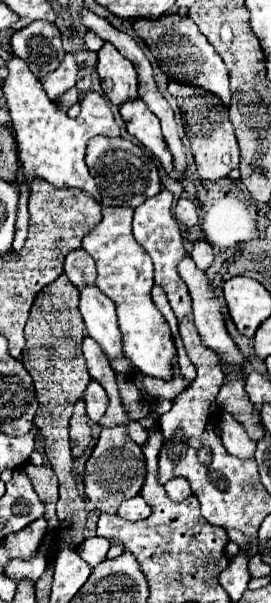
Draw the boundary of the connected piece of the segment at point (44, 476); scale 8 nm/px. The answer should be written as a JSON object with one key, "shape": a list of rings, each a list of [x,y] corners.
{"shape":[[[27,464],[27,476],[37,492],[37,496],[41,498],[41,502],[45,504],[45,520],[49,524],[49,532],[55,532],[59,530],[61,522],[55,514],[55,502],[59,498],[59,492],[57,492],[57,476],[55,472],[51,470],[51,466],[47,464],[41,464],[41,466],[33,466],[33,464]]]}

